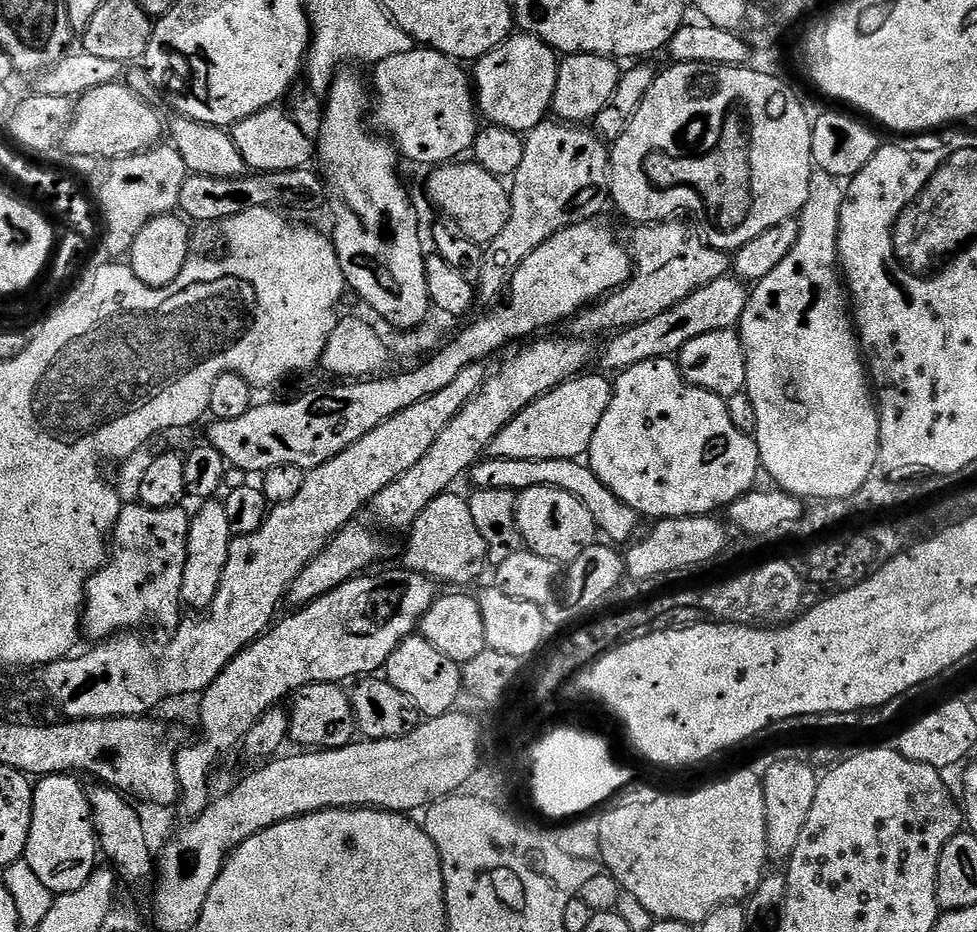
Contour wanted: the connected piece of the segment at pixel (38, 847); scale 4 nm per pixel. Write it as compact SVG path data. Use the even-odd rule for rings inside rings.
M75 775L45 776L32 789L32 821L30 822L30 838L23 854L30 870L38 874L38 878L54 894L78 890L90 878L90 874L98 867L98 845L96 828L92 825L92 811L88 801L85 785L80 785Z

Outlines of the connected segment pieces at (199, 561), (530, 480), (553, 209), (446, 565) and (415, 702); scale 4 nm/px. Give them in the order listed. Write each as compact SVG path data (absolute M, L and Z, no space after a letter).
M219 499L203 501L197 508L200 509L196 513L194 511L191 513L188 525L186 570L182 574L180 598L185 609L207 610L218 594L218 586L226 570L226 562L234 537L230 530L230 522L226 519L226 510Z
M497 456L481 458L472 468L470 479L472 479L473 484L471 487L476 490L506 490L517 494L531 488L543 487L566 490L566 494L574 494L574 498L578 498L578 502L582 502L582 506L586 506L586 510L590 510L590 518L594 518L599 535L605 541L616 546L627 545L637 535L636 527L642 523L640 513L635 512L630 506L626 506L626 502L619 500L592 473L591 467L580 460L567 460L566 458L546 458L545 460L542 458L498 458Z
M545 119L533 132L527 133L522 166L518 166L510 184L510 214L506 226L502 234L484 248L484 257L478 265L479 299L499 301L514 270L518 270L520 263L530 258L542 242L564 228L599 217L599 212L609 204L609 145L587 127Z
M452 490L443 492L418 514L407 533L408 545L404 548L403 567L441 585L472 584L483 574L484 568L489 567L488 547L482 542L482 534L478 534L478 526L474 526L468 501L454 493Z
M419 634L406 637L397 646L394 654L390 654L390 658L384 663L382 672L390 682L390 686L394 686L394 690L402 690L402 694L406 694L409 704L424 718L441 716L453 711L457 707L456 699L462 696L464 674L461 665L456 664L454 658L446 658L446 654L442 654L442 650L437 650L436 647L430 646L430 642L426 642L426 638Z

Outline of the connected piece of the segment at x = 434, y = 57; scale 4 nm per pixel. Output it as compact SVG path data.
M413 46L406 54L394 54L394 58L386 58L382 63L375 65L374 71L376 72L370 76L370 84L374 89L374 120L381 124L385 128L383 131L390 137L391 143L398 149L399 155L404 156L408 160L413 160L416 164L432 164L431 166L439 166L455 161L463 152L467 153L471 149L472 145L476 142L476 134L478 131L478 105L474 99L474 84L468 76L463 72L461 65L452 57L442 54L438 50L433 48L425 48L423 46Z

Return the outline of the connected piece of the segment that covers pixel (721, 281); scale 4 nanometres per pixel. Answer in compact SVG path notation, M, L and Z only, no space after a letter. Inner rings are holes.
M735 275L718 278L694 290L694 294L682 298L682 302L658 314L658 318L650 318L650 322L617 331L609 339L613 340L601 352L599 349L598 360L600 356L600 364L605 368L601 369L608 374L619 374L630 366L638 366L638 362L675 357L682 346L686 346L686 342L694 342L694 338L702 338L702 334L727 328L735 329L746 310L749 295L745 281L736 279Z

